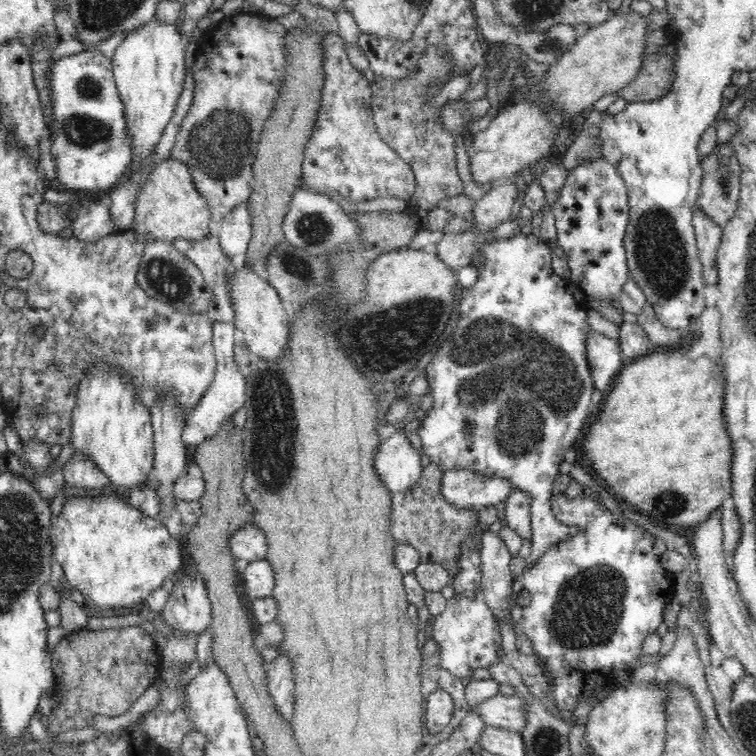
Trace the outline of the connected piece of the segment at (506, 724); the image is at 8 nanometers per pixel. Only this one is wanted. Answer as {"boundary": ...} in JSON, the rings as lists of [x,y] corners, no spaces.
{"boundary":[[[500,692],[471,708],[487,725],[520,733],[526,726],[526,701],[517,694],[502,695]]]}

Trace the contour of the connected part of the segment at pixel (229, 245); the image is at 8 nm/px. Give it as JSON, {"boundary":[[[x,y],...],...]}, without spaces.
{"boundary":[[[248,202],[235,206],[220,222],[220,247],[232,258],[247,252],[252,240],[252,213]]]}

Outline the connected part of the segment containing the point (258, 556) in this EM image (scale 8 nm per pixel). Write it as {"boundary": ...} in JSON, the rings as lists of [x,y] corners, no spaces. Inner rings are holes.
{"boundary":[[[249,522],[230,536],[230,546],[228,547],[230,547],[237,562],[242,565],[266,559],[268,541],[266,541],[266,534],[262,533],[262,529]]]}

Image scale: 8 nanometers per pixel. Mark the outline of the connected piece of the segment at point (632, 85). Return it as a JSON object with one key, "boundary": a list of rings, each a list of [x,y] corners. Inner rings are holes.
{"boundary":[[[664,53],[646,55],[645,63],[634,80],[617,91],[627,102],[650,102],[668,94],[674,80],[674,57]]]}

